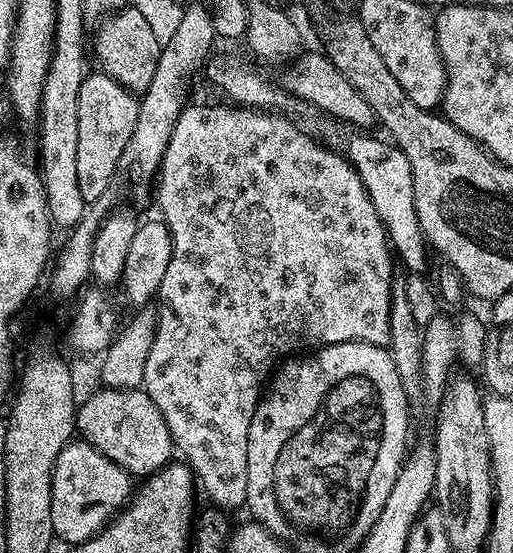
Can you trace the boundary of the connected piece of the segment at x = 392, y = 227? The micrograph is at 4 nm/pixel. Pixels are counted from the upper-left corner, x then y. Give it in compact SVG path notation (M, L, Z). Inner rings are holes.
M222 56L219 60L217 58L211 59L208 64L209 68L211 82L227 96L225 99L231 105L259 110L273 110L279 114L285 114L298 122L307 120L310 124L316 123L319 119L318 128L322 131L322 136L320 135L321 143L325 147L331 148L334 152L342 153L348 163L353 165L357 173L360 174L361 181L364 182L364 190L368 190L368 198L372 198L372 206L376 206L376 214L380 218L380 222L386 226L389 243L393 246L397 257L399 254L403 262L414 272L420 271L425 266L428 245L426 237L422 235L422 229L418 227L418 219L416 218L416 186L415 180L412 178L412 166L408 156L398 148L397 144L384 138L380 140L370 137L370 134L348 130L347 125L343 124L342 121L325 114L320 115L318 109L313 108L308 102L291 96L285 88L277 83L274 83L274 85L270 81L265 80L264 77L254 72L253 66L248 61L241 60L238 56Z

